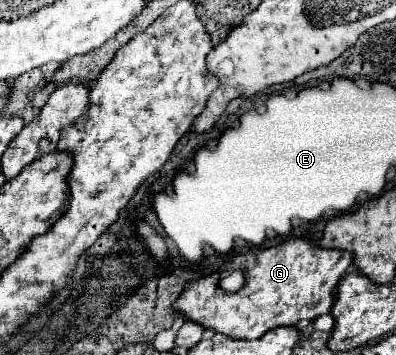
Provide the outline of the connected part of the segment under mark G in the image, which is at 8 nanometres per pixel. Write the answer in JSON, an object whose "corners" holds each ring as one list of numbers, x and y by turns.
{"corners":[[288,239,276,247,250,251,234,259,234,269,244,273,240,291,222,291,218,273,212,273,188,285,178,297,176,309,216,333,226,333,234,339,258,339,270,329,282,325,298,327,328,313,334,305,334,289,352,261,354,253,350,251,324,249,312,245,310,239]]}

